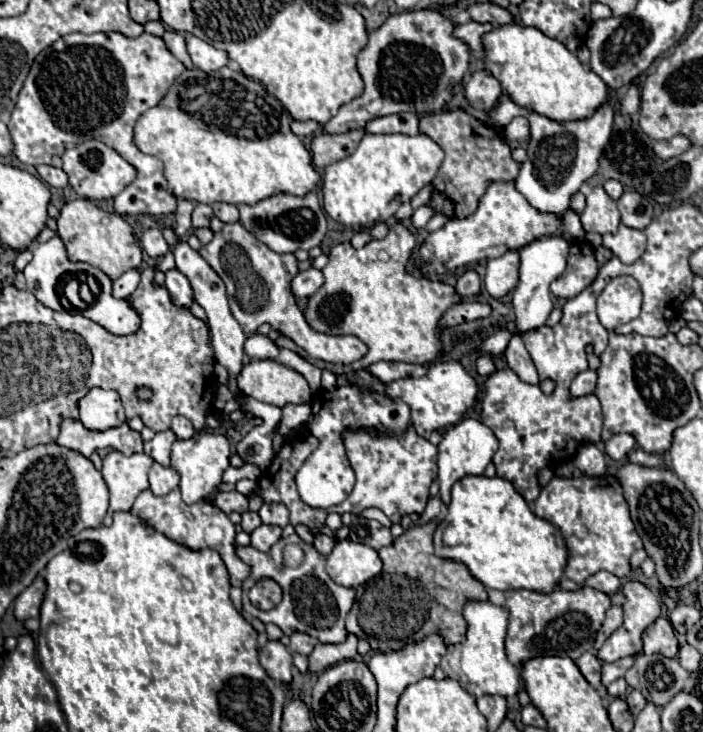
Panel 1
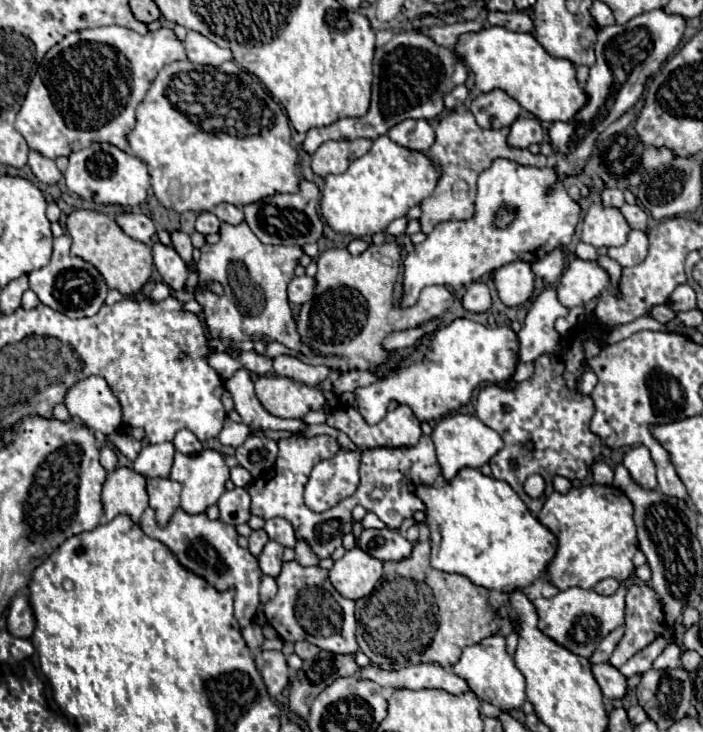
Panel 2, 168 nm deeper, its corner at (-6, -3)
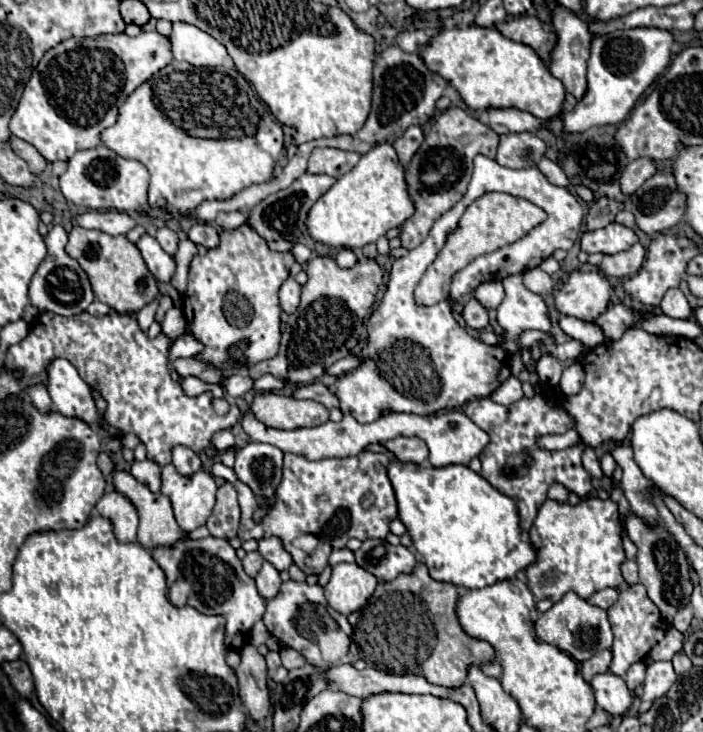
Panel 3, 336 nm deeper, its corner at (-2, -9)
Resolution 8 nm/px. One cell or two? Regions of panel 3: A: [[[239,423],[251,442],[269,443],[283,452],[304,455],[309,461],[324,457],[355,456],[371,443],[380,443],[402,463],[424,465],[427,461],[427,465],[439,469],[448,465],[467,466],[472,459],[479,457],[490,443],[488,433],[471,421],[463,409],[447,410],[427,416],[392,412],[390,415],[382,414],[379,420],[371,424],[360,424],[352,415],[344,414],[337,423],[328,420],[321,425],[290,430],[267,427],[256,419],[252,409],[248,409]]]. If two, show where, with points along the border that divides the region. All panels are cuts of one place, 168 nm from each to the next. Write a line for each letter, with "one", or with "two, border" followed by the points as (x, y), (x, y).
A: two, border (382, 443), (399, 435), (417, 436), (428, 449), (427, 460)

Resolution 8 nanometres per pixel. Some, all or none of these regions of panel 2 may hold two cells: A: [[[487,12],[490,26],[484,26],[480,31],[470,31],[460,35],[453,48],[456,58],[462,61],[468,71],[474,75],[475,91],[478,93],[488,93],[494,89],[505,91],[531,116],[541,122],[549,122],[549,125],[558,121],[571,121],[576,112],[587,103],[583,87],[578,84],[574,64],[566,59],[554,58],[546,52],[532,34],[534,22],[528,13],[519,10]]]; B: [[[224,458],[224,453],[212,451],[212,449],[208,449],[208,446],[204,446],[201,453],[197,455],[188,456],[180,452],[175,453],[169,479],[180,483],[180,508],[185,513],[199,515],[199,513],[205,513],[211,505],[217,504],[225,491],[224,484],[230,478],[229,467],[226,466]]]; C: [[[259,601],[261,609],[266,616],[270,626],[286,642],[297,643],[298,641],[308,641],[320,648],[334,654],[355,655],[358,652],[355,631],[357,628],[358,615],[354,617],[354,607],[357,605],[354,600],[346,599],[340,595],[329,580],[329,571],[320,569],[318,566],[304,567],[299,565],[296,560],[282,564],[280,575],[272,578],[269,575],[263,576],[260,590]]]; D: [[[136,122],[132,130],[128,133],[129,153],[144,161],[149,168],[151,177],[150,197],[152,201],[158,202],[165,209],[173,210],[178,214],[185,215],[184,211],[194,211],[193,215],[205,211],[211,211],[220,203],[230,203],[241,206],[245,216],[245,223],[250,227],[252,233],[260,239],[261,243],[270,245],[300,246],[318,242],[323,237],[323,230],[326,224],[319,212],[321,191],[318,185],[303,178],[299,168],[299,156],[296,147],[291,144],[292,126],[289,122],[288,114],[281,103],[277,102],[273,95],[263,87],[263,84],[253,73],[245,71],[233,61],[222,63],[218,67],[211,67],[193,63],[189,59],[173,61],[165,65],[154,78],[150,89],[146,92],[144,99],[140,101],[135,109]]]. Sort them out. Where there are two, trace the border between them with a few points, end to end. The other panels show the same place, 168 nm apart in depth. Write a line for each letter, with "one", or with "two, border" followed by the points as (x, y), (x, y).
A: two, border (490, 26), (499, 25), (510, 30), (529, 32), (531, 34)
B: one
C: two, border (275, 578), (275, 594), (261, 607)
D: two, border (303, 178), (299, 182), (296, 192), (270, 194), (242, 207)

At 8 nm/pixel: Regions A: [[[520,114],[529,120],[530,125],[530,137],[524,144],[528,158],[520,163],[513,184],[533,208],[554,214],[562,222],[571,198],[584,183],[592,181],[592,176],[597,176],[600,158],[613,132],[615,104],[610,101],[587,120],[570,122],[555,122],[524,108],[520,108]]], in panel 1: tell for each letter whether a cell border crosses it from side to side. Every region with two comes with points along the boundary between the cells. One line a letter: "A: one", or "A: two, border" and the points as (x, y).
A: one

